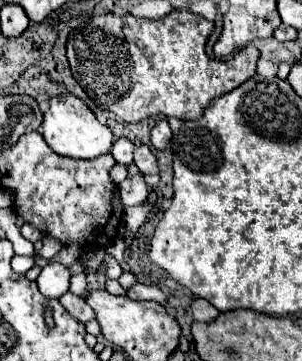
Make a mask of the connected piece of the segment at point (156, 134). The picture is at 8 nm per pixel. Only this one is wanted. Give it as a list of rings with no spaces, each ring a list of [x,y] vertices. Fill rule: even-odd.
[[[163,117],[155,127],[153,127],[153,131],[151,131],[151,143],[153,143],[153,147],[155,149],[165,149],[167,145],[169,145],[169,141],[171,141],[171,127],[169,127],[169,123],[167,123],[167,119]]]

